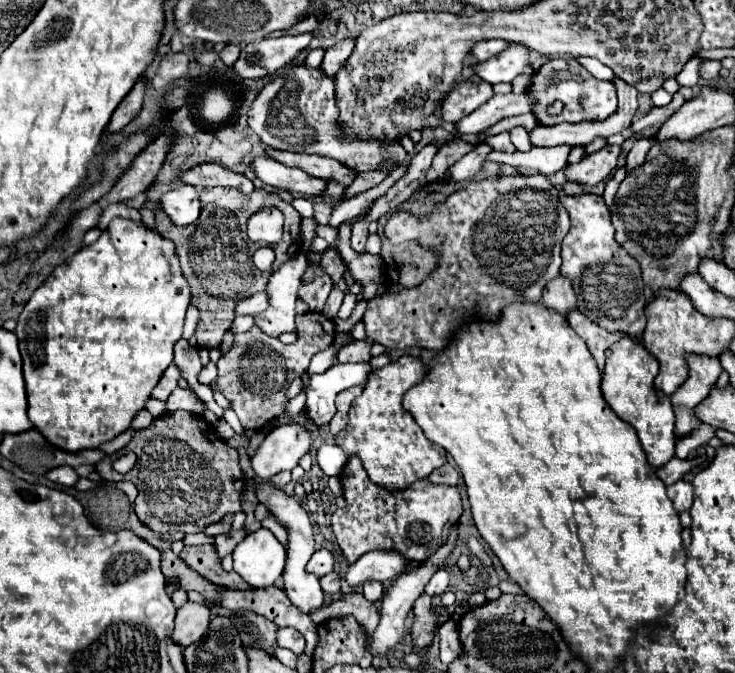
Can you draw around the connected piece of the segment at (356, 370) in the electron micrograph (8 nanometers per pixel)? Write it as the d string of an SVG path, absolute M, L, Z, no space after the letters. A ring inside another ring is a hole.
M335 362L327 372L313 374L305 402L305 410L313 424L329 424L335 416L335 396L351 386L363 386L369 374L369 362Z

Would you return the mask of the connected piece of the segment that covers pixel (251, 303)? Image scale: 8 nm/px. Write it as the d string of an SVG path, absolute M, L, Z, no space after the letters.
M261 292L261 294L253 294L249 300L243 300L237 306L237 314L253 314L255 316L267 308L269 308L269 296L265 292Z

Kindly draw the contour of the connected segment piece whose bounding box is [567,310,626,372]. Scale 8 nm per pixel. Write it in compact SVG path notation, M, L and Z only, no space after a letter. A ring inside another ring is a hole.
M575 310L569 312L567 320L569 320L571 328L585 340L585 344L587 344L591 356L595 358L599 370L603 372L603 368L605 368L605 350L607 350L613 342L617 342L621 336L626 336L626 334L619 331L609 332L603 330L603 328L599 328L597 324L593 324L587 316L583 316L581 312L575 312Z

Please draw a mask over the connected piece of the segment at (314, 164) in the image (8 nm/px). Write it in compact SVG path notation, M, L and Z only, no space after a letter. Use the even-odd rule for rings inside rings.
M267 148L267 154L273 156L273 160L281 160L285 164L291 166L299 166L301 170L309 172L315 178L321 178L325 182L335 182L341 186L349 186L353 184L353 180L357 178L357 172L353 168L349 168L347 164L335 160L335 158L327 158L327 156L319 156L319 154L289 154L289 152L273 152L271 148Z

